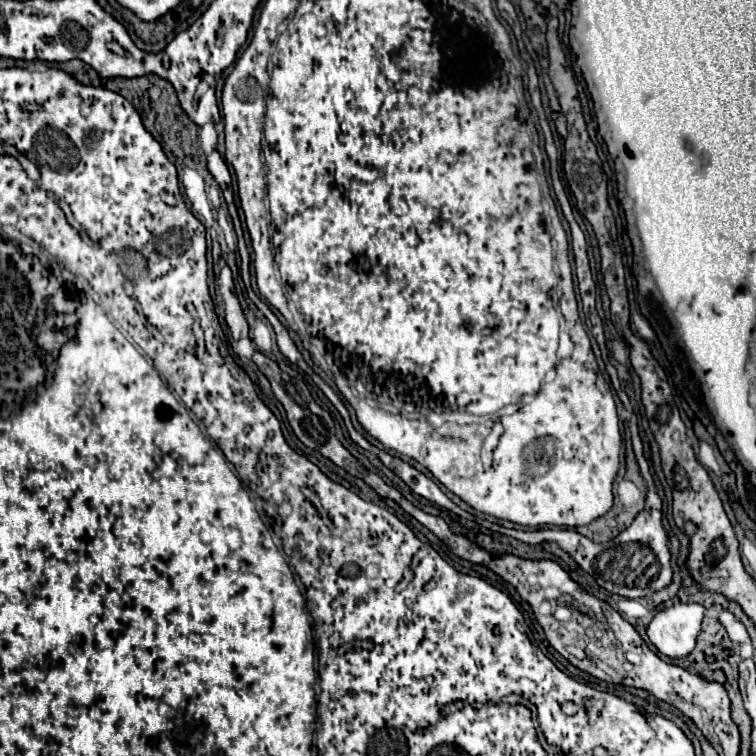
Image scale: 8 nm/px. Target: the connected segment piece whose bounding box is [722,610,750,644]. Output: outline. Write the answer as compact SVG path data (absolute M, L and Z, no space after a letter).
M726 610L722 612L722 622L724 622L724 628L726 628L726 632L728 632L728 636L730 636L732 642L738 642L738 644L750 642L744 625L738 622L734 616L730 616Z

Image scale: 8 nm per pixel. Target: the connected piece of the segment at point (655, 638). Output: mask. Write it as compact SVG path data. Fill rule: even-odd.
M674 604L656 612L652 622L646 626L646 634L662 654L684 658L696 644L704 612L706 608L702 604Z

